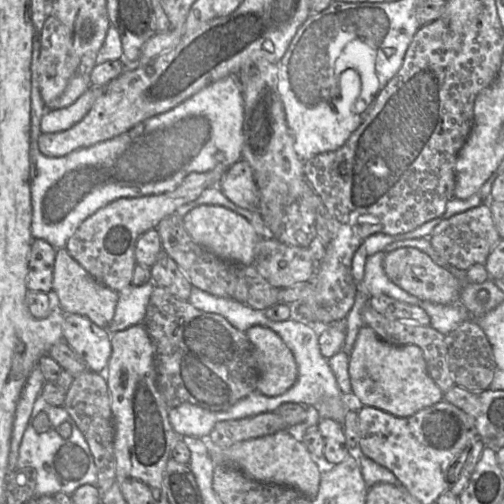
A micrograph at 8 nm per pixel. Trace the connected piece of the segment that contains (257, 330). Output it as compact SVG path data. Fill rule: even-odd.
M256 325L246 332L258 370L257 391L267 397L282 395L296 382L298 369L291 350L268 327Z

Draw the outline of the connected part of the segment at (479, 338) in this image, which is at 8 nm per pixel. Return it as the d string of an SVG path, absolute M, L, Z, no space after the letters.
M475 317L464 321L454 331L445 336L448 363L455 382L471 392L483 392L489 389L493 381L496 362L492 347L484 331L479 327Z

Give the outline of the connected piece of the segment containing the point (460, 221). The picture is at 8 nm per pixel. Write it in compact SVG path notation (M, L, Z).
M488 203L455 214L434 227L429 241L434 250L452 266L464 273L474 264L484 264L500 240Z

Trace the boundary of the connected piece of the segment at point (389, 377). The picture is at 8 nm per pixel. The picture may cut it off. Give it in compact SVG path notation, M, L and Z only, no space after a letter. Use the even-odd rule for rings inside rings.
M365 325L360 328L349 356L349 376L356 405L378 408L397 417L412 416L444 399L444 393L428 373L423 352L418 346L389 344Z

